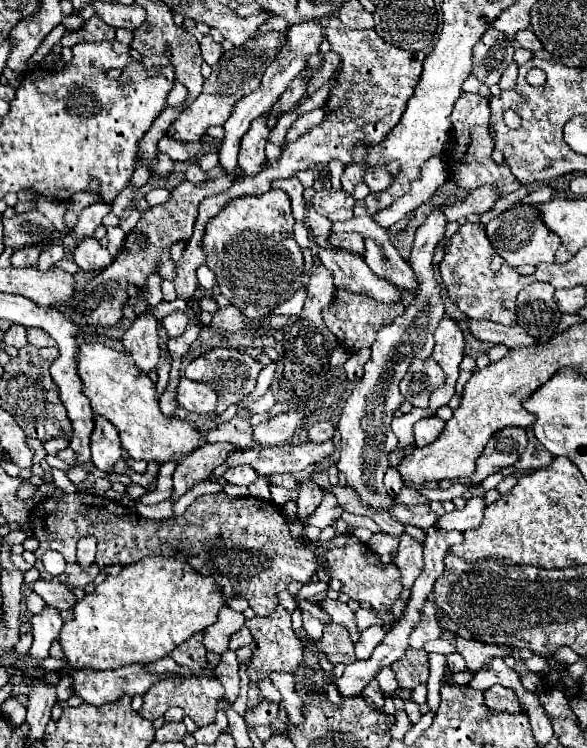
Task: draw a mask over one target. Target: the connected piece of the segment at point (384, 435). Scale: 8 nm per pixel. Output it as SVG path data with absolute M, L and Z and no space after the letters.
M438 205L432 207L432 211L426 215L426 221L416 231L412 255L408 261L418 279L416 297L412 305L404 311L404 315L396 317L392 325L380 329L372 345L372 357L364 365L366 373L354 387L338 421L338 431L342 435L338 471L346 475L346 483L358 493L358 497L374 509L378 507L388 509L394 503L394 499L386 493L382 479L388 469L388 453L398 445L398 437L390 429L390 421L394 417L392 411L398 409L404 401L404 397L398 391L398 383L408 371L408 365L414 357L428 359L432 355L434 331L444 315L444 301L440 297L440 287L434 279L434 269L432 269L434 247L444 235L444 225L446 225L446 217L442 205Z

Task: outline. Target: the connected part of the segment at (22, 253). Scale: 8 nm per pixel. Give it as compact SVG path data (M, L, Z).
M24 247L24 249L16 251L16 253L10 257L10 263L12 263L12 267L28 267L28 265L36 265L40 251L42 251L40 247Z

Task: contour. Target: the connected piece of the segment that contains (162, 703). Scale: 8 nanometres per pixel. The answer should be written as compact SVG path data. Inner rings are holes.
M215 676L200 677L200 679L178 679L178 677L164 677L156 681L144 695L144 705L140 715L148 721L162 717L170 707L180 707L184 713L198 725L204 727L213 723L218 710L217 700L225 694L224 687Z

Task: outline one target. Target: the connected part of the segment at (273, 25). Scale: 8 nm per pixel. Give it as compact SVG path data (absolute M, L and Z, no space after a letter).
M274 15L272 19L269 19L260 29L256 32L256 37L264 35L268 31L284 31L288 28L288 22L283 17Z

